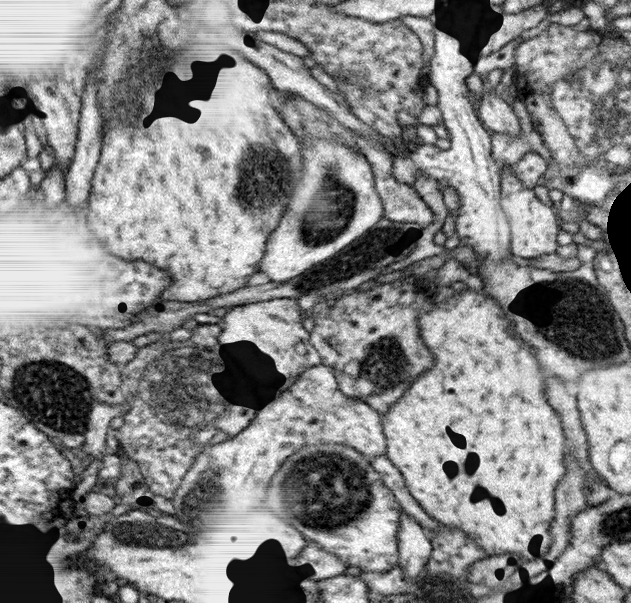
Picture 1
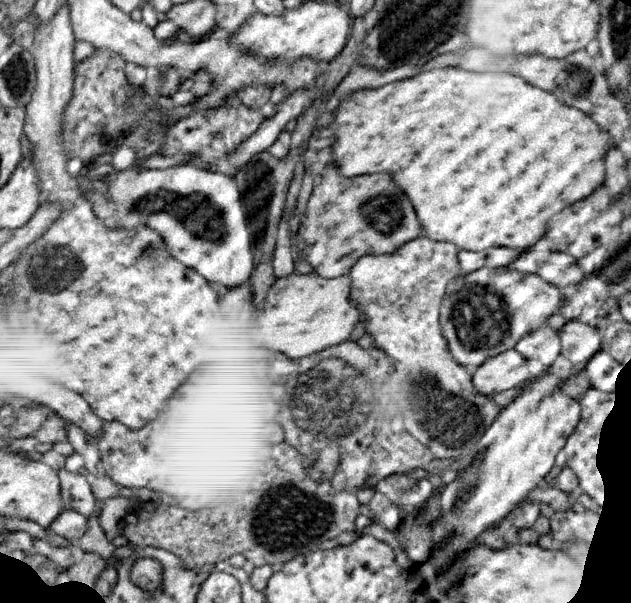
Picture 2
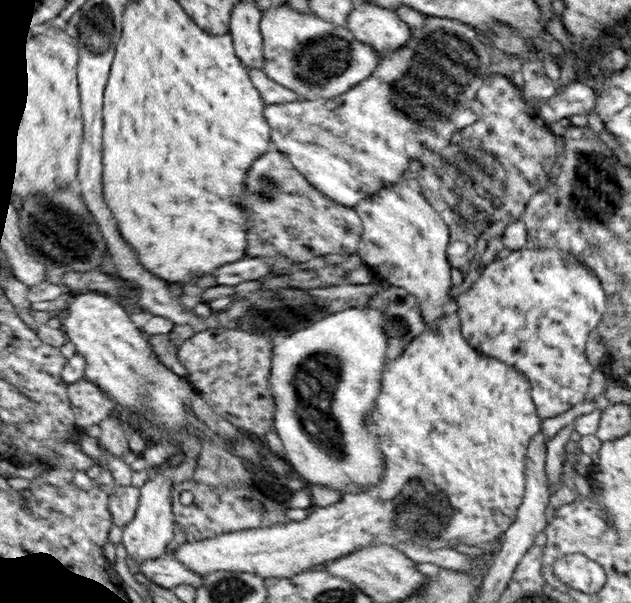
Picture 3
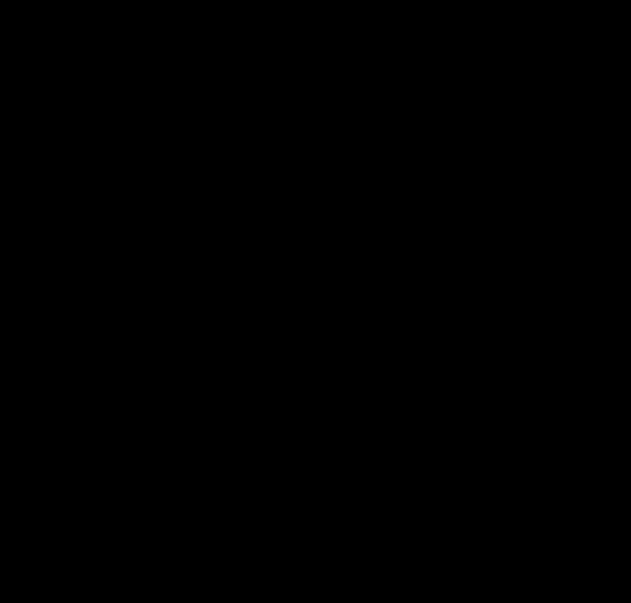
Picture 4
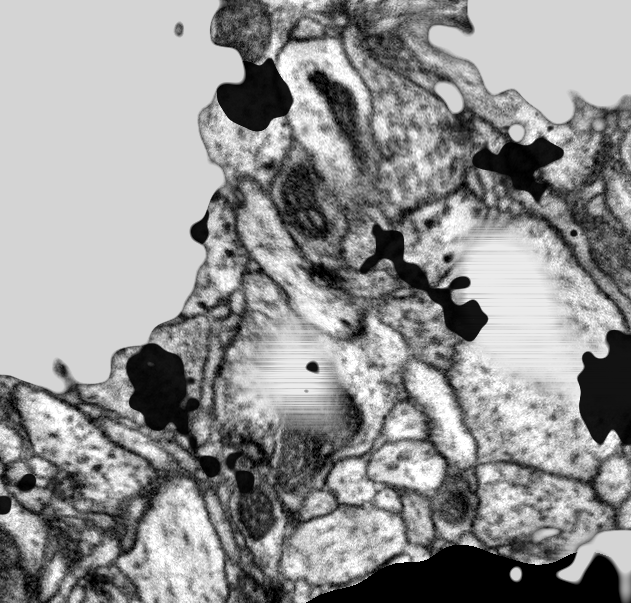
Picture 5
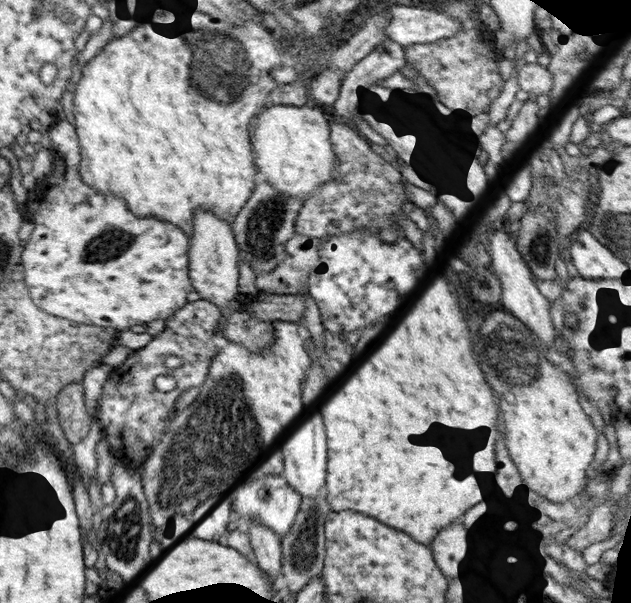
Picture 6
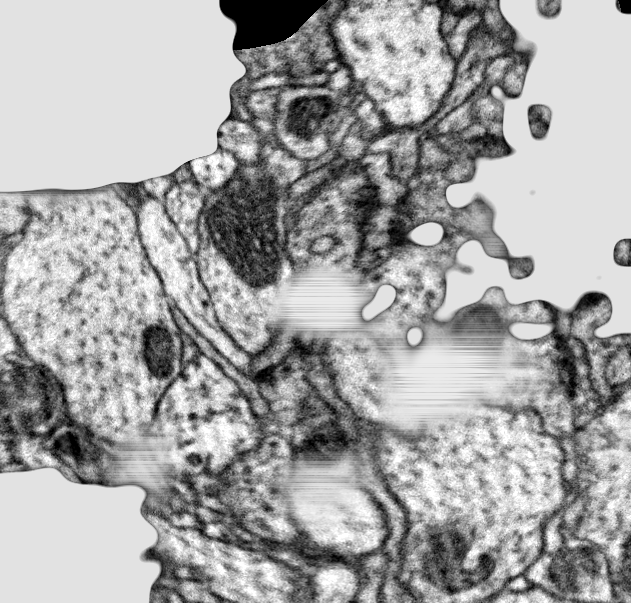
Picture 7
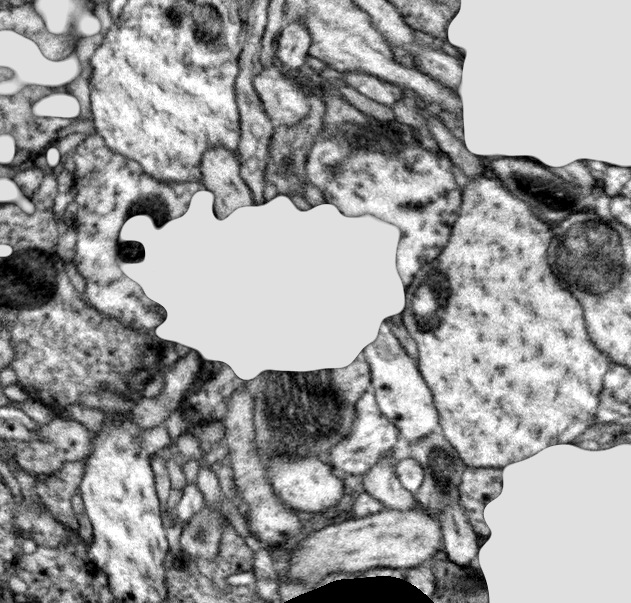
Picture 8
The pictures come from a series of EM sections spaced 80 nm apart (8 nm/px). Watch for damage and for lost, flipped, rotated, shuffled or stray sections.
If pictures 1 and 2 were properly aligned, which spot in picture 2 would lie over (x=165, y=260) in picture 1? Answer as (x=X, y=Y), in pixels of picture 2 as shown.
(x=189, y=371)

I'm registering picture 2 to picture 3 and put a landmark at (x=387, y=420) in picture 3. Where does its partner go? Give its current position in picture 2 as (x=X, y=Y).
(x=143, y=262)

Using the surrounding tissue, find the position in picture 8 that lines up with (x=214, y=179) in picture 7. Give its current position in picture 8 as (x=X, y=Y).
(x=318, y=474)

